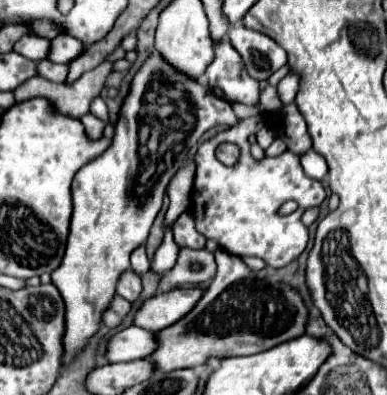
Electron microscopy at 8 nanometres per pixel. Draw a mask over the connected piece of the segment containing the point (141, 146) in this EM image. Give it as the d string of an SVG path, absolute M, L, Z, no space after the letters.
M153 51L135 73L129 93L119 109L119 119L115 123L115 135L111 139L111 145L97 159L91 159L87 165L83 165L75 173L71 185L73 215L67 251L61 265L51 273L51 279L55 279L53 283L61 291L67 307L67 325L63 337L65 365L75 357L75 353L79 353L79 349L83 349L87 339L97 331L101 313L107 309L115 293L119 275L129 269L129 255L133 247L145 243L149 229L161 209L165 187L185 161L189 149L197 145L207 129L215 125L233 125L235 119L237 117L233 115L231 105L211 93L209 85L203 85L197 79L191 79L185 73L177 71L157 51Z

